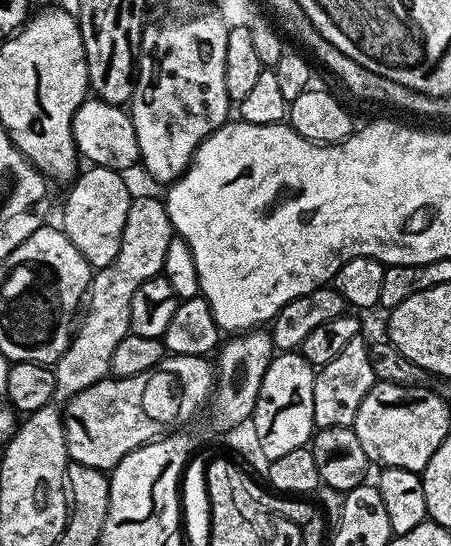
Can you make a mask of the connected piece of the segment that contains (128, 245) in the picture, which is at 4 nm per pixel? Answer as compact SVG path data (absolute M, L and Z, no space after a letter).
M137 196L126 215L126 227L122 231L122 247L118 247L118 255L114 255L109 265L93 272L90 292L86 297L88 310L84 313L84 322L63 346L64 354L55 358L57 402L67 402L69 397L78 395L78 391L86 391L86 387L103 381L111 374L110 359L114 359L114 350L130 332L130 303L134 291L138 291L138 287L142 287L142 283L151 277L161 276L166 247L170 247L172 236L174 230L163 200L159 196Z

